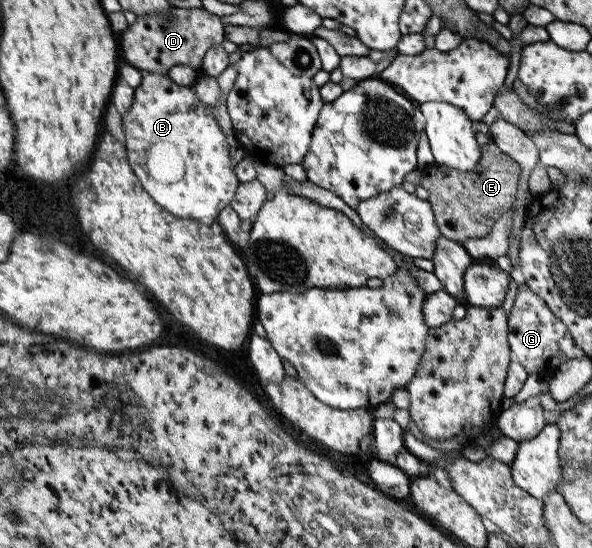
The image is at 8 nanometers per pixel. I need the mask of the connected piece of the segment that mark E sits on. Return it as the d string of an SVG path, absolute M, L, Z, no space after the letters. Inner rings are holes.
M492 140L480 146L481 158L478 168L457 178L456 168L436 162L422 171L421 186L429 191L435 220L441 234L449 240L463 244L468 238L483 238L491 234L497 219L505 214L518 199L522 168L509 154L505 154ZM441 168L447 170L449 178L441 178Z

